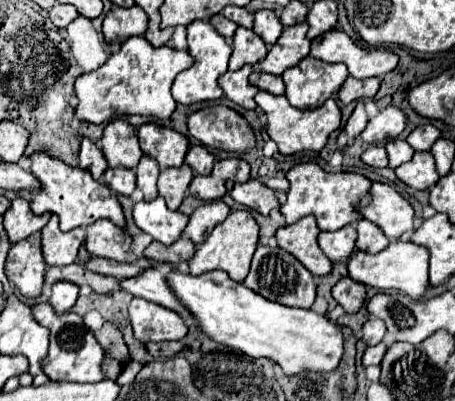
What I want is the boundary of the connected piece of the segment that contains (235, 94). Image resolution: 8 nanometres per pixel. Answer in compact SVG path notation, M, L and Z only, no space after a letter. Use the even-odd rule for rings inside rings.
M243 66L241 70L237 70L237 72L225 72L219 78L219 86L223 88L225 96L231 102L235 102L241 108L245 108L245 110L255 110L255 106L257 106L255 100L253 100L253 96L259 92L259 88L255 88L255 86L251 86L247 82L247 76L251 74L251 70L253 70L251 66Z

